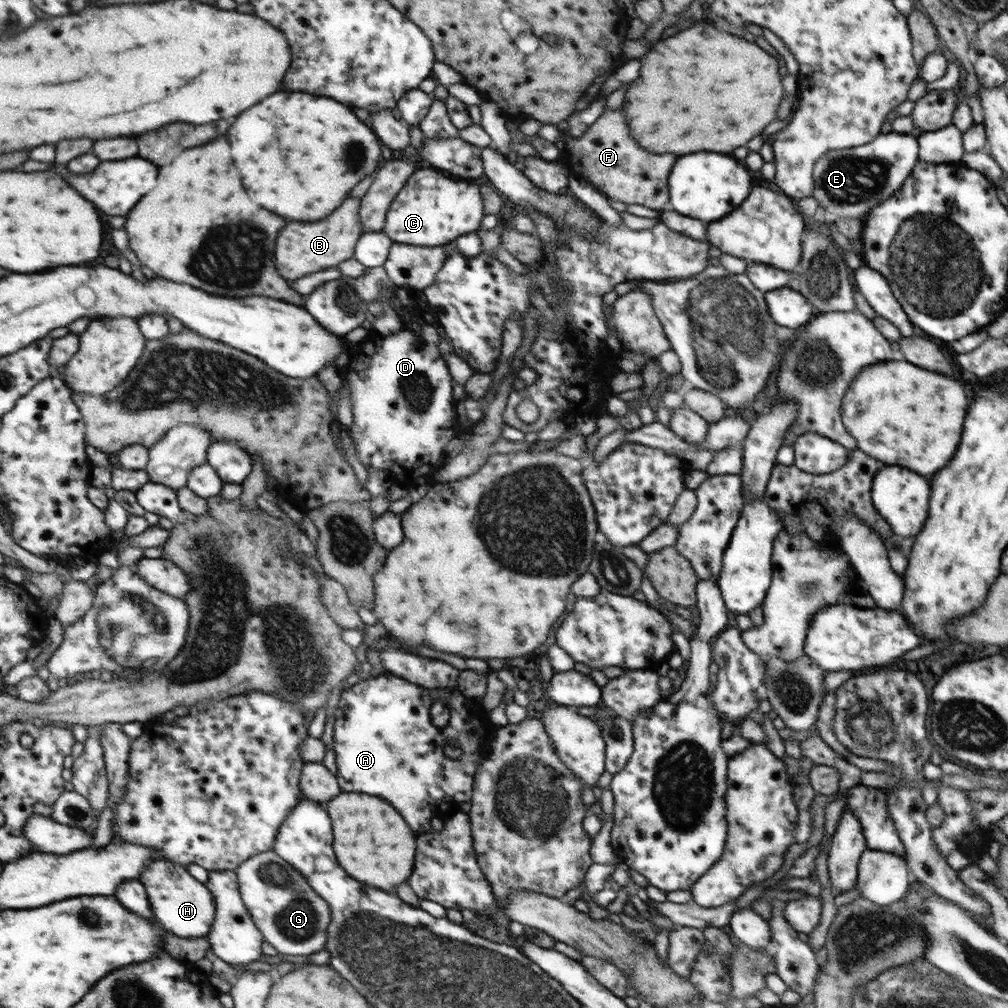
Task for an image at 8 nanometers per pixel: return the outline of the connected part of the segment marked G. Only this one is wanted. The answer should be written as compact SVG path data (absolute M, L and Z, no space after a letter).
M268 850L242 862L236 872L243 901L255 925L278 953L308 957L326 949L327 927L333 922L331 905L290 862Z

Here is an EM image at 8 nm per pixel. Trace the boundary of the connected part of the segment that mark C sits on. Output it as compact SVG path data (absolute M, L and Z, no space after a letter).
M432 168L414 169L405 186L391 202L381 231L391 238L392 243L441 246L449 243L449 240L453 242L461 234L476 231L483 215L477 186L447 178L439 172L433 172Z

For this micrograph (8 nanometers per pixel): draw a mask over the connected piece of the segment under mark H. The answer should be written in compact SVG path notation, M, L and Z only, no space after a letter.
M167 859L153 861L141 874L140 882L146 887L153 912L163 926L183 938L205 938L217 918L217 903L211 888L190 874L183 865Z

